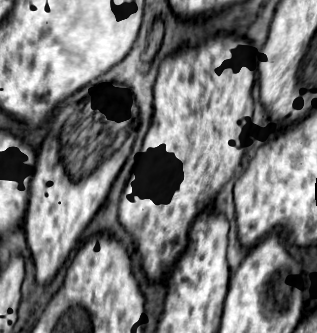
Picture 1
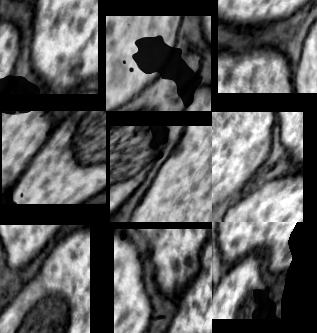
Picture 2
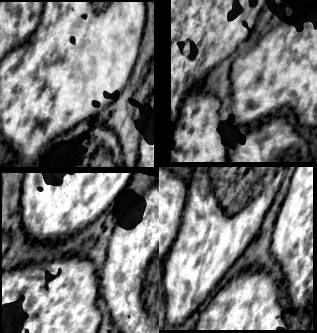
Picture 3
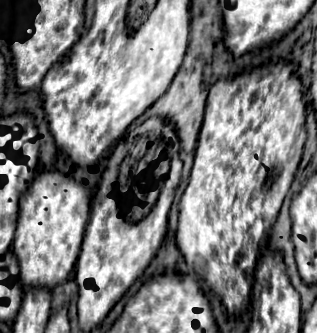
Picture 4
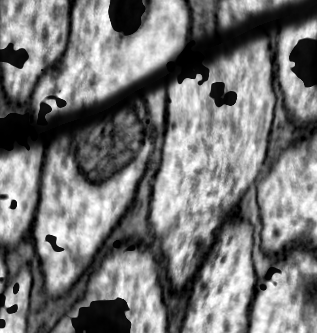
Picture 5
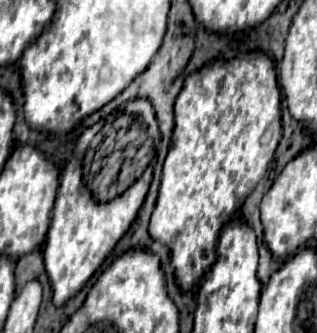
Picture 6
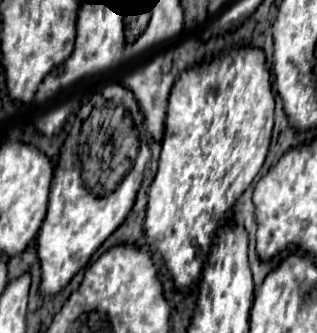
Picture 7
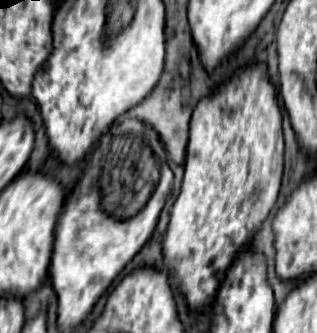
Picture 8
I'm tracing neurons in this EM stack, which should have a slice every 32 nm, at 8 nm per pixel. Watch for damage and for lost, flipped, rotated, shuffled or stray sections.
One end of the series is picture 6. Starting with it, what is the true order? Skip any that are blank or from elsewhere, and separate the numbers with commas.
6, 2, 1, 3, 5, 7, 8, 4

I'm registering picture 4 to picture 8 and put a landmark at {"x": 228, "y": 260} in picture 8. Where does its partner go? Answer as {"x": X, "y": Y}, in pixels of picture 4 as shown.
{"x": 251, "y": 257}

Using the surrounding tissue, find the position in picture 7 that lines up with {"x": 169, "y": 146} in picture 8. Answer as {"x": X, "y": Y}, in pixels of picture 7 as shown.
{"x": 147, "y": 119}

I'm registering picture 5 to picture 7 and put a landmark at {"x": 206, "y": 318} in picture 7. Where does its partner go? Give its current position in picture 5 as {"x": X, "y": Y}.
{"x": 199, "y": 317}

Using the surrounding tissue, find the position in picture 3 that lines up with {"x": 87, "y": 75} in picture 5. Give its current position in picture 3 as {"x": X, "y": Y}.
{"x": 53, "y": 55}

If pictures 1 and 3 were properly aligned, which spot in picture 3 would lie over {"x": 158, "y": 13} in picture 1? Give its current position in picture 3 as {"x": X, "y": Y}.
{"x": 7, "y": 227}

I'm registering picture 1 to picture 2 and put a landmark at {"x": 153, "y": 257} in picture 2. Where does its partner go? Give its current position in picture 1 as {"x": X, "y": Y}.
{"x": 139, "y": 247}

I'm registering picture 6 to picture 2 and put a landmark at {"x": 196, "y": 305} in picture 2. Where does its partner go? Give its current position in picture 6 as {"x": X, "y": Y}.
{"x": 215, "y": 294}

